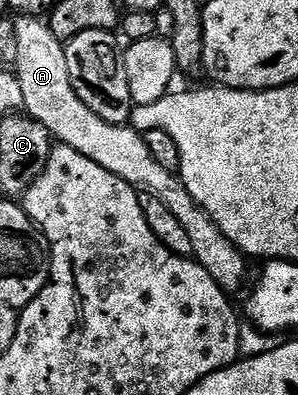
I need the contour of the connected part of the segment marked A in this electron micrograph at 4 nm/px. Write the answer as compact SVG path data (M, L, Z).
M18 18L16 21L16 45L18 60L16 73L20 80L20 88L24 91L24 110L34 118L50 134L55 143L76 148L80 156L88 156L88 160L96 160L100 168L112 172L112 176L120 176L129 186L139 192L160 196L164 204L172 211L172 216L180 220L186 234L192 239L193 259L206 269L208 276L220 284L227 292L238 290L242 286L242 277L246 274L248 259L226 239L224 232L216 228L216 224L192 200L188 188L184 188L178 174L168 172L152 156L145 137L133 126L127 124L117 126L108 124L108 120L100 120L80 96L76 96L76 88L72 88L72 80L68 76L68 60L64 42L57 38L49 25L40 18Z

